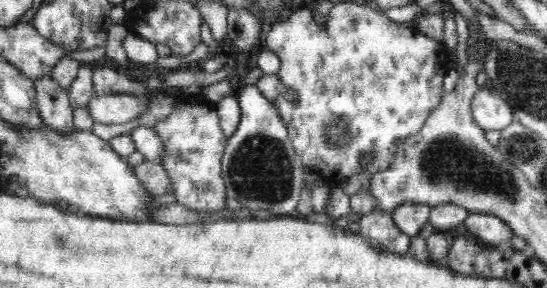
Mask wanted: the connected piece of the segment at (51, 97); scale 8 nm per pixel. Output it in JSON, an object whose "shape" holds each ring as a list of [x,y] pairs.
{"shape":[[[50,74],[32,80],[36,104],[41,119],[55,133],[73,133],[73,108],[66,89],[59,86]]]}

